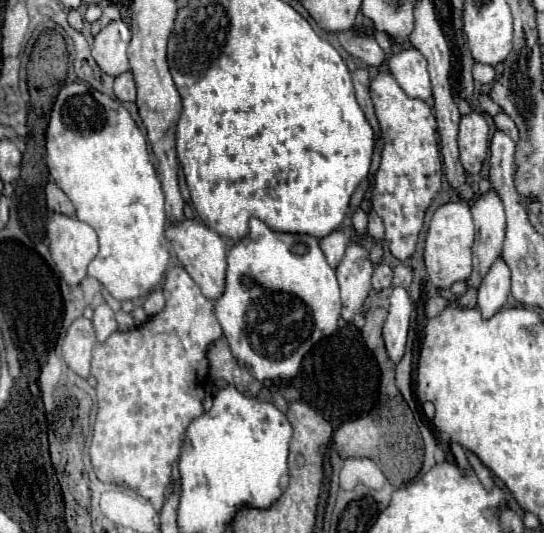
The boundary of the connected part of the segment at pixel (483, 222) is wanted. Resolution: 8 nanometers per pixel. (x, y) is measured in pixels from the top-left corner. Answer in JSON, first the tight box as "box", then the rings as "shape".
{"box":[468,189,506,287],"shape":[[[494,189],[488,195],[480,195],[472,205],[472,217],[476,225],[476,241],[474,241],[474,271],[468,277],[468,287],[480,287],[484,275],[492,267],[496,259],[502,255],[502,241],[506,231],[506,215],[502,209],[502,201]]]}

